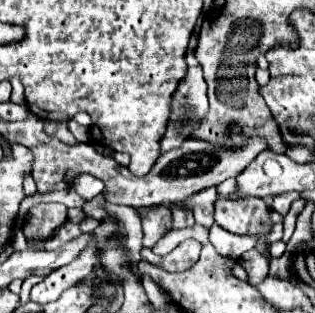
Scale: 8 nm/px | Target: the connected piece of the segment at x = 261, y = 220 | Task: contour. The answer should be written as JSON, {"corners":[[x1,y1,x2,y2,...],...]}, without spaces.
{"corners":[[219,197,215,203,215,221,229,233,235,235,253,235,257,239,265,237,273,229,271,209,263,199,247,197,239,201,231,201]]}

